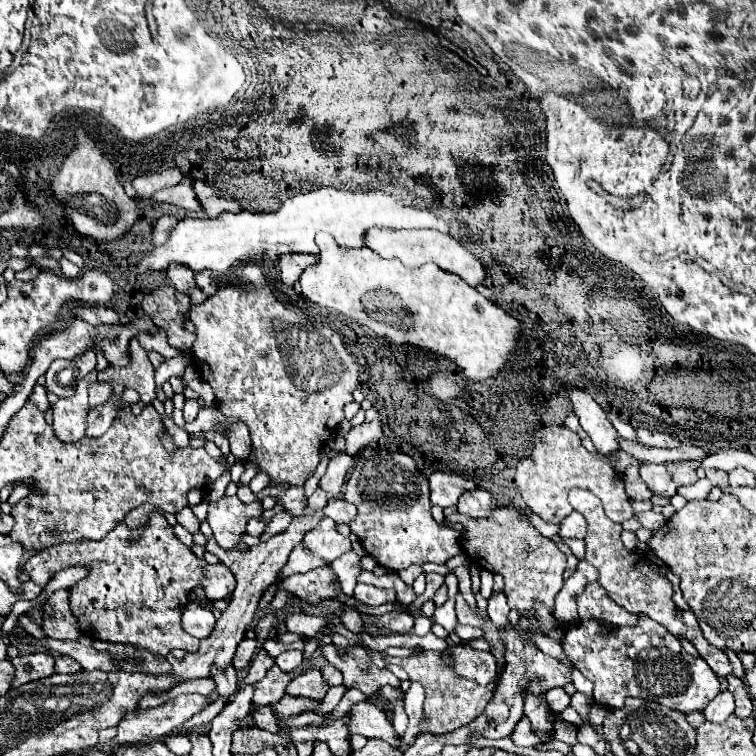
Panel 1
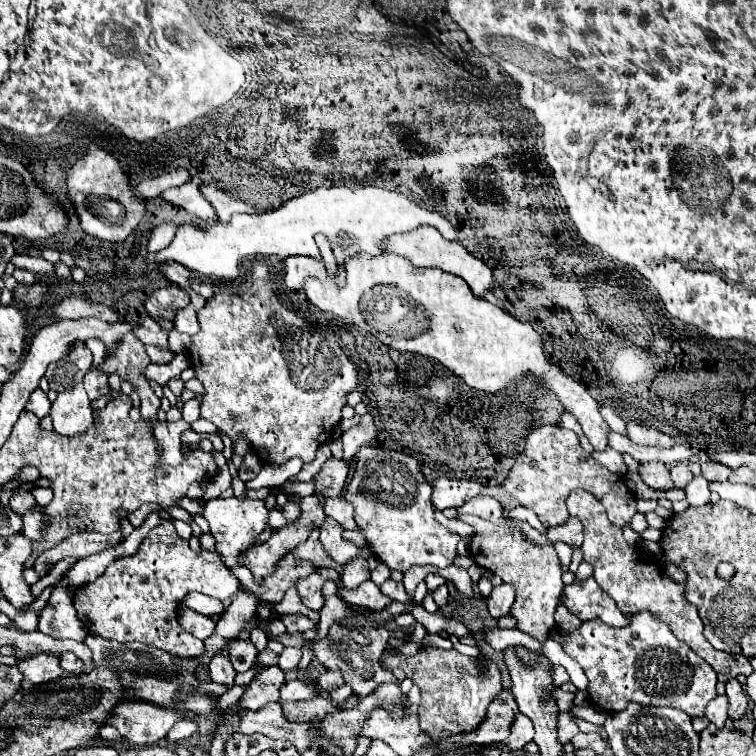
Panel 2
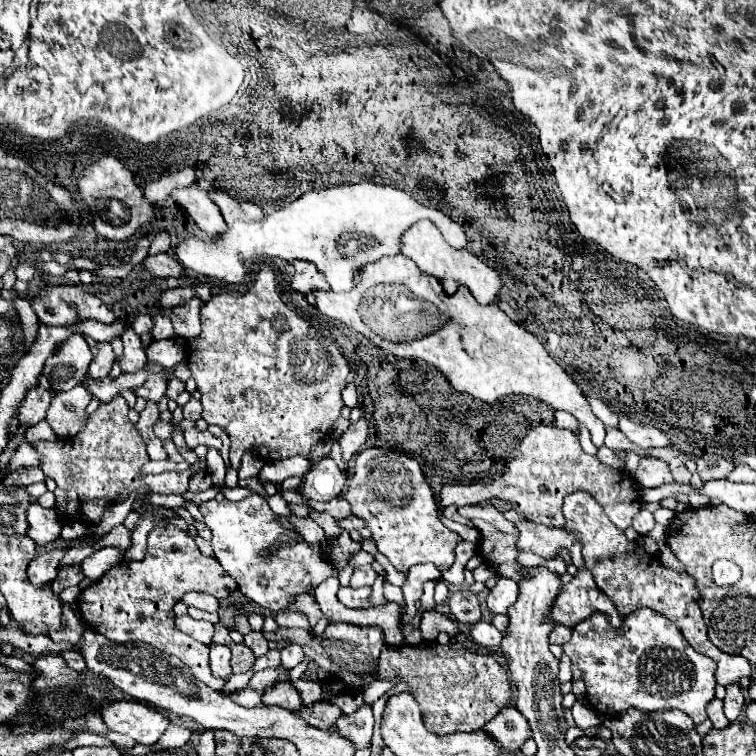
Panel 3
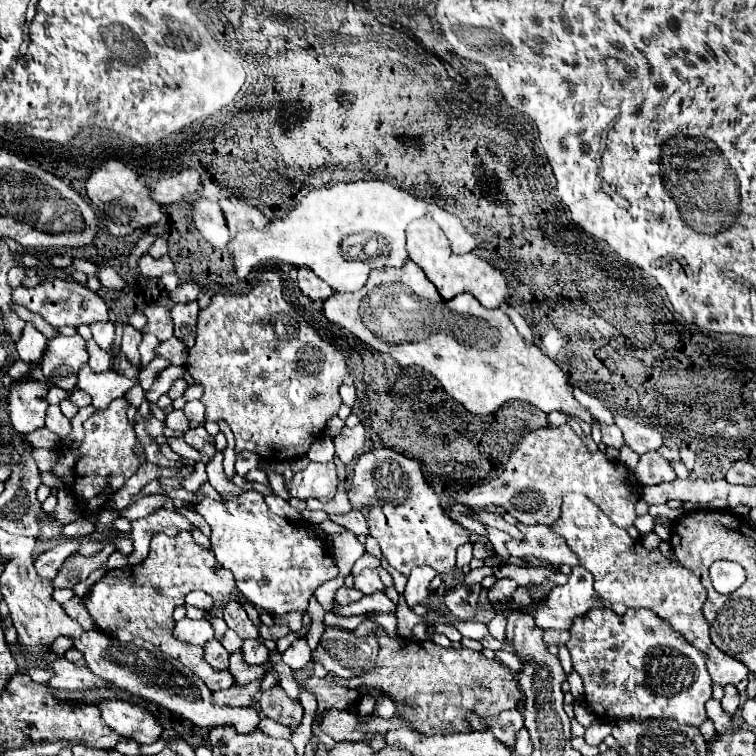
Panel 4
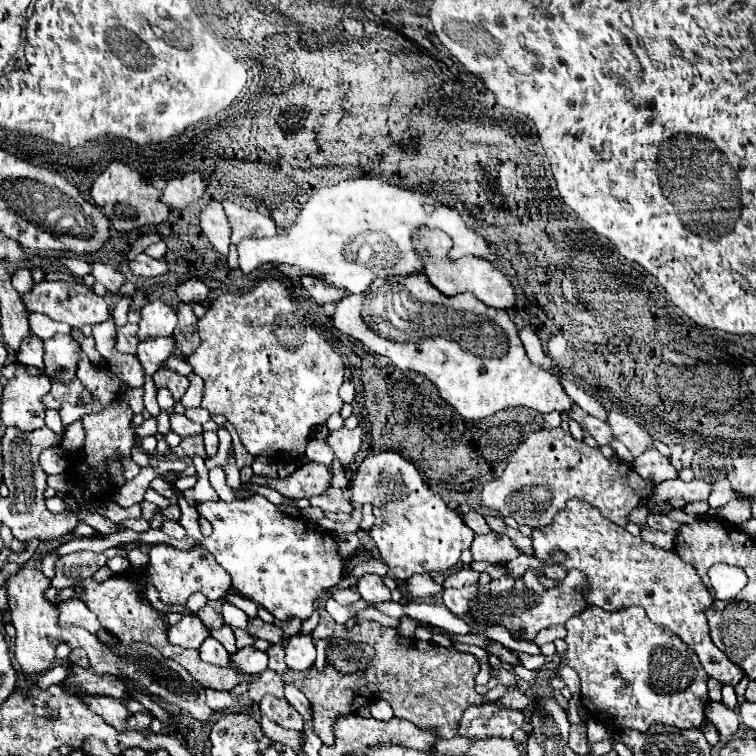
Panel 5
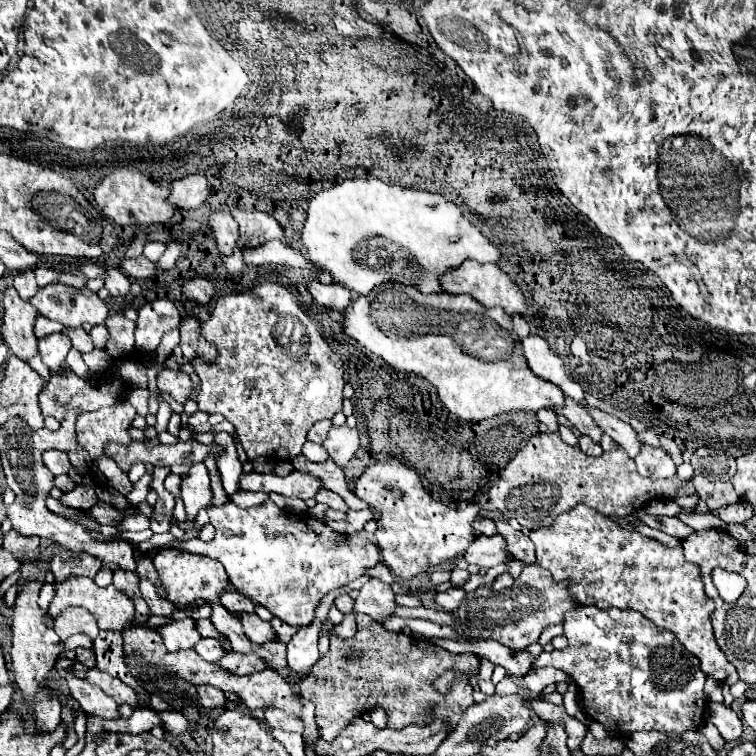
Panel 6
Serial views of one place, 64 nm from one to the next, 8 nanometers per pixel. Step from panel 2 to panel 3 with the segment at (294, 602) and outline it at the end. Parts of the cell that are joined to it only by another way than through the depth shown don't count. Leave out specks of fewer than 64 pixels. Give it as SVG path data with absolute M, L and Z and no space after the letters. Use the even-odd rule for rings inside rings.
M298 594L296 600L290 604L290 610L298 610L298 612L306 614L306 618L308 618L308 622L310 622L308 632L310 632L312 637L316 637L314 635L314 626L316 626L316 622L322 618L322 610L320 610L320 606L316 604L314 596L310 596L310 594Z

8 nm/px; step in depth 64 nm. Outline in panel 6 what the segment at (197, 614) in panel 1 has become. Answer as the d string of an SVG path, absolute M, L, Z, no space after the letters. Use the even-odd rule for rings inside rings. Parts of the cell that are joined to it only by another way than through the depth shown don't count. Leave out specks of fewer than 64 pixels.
M182 618L164 626L158 626L158 634L162 636L162 642L168 652L178 652L192 648L196 640L200 638L196 630L196 622L192 618Z

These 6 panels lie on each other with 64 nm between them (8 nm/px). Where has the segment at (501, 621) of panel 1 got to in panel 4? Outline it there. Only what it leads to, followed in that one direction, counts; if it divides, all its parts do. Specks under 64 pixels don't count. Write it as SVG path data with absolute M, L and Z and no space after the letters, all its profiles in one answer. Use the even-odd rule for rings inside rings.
M502 578L502 580L496 580L496 584L488 590L488 600L492 604L500 602L500 600L506 600L508 596L512 596L512 592L518 588L518 584L510 578Z

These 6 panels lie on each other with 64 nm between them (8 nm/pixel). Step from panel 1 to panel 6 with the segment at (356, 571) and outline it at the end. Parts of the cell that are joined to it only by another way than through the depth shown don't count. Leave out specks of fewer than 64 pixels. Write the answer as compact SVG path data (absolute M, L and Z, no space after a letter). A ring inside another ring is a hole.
M370 578L356 602L354 602L354 612L362 612L366 616L370 616L374 622L382 624L384 620L388 620L390 616L394 616L394 610L396 610L396 596L392 594L392 588L384 582L380 582L378 578Z

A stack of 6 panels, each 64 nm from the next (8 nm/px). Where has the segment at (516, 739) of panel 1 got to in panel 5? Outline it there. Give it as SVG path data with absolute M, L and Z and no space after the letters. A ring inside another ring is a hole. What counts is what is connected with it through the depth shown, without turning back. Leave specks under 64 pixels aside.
M480 704L472 706L464 712L458 736L470 738L470 740L488 740L488 738L512 738L512 732L522 728L524 724L524 712L506 708L504 704Z

